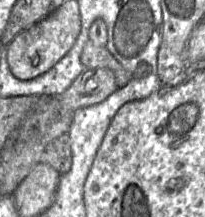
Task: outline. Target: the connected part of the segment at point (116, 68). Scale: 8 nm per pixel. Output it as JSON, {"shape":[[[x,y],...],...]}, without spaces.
{"shape":[[[90,39],[81,53],[84,69],[108,68],[114,75],[118,88],[123,88],[131,79],[131,74],[111,55],[106,47],[96,46]]]}

